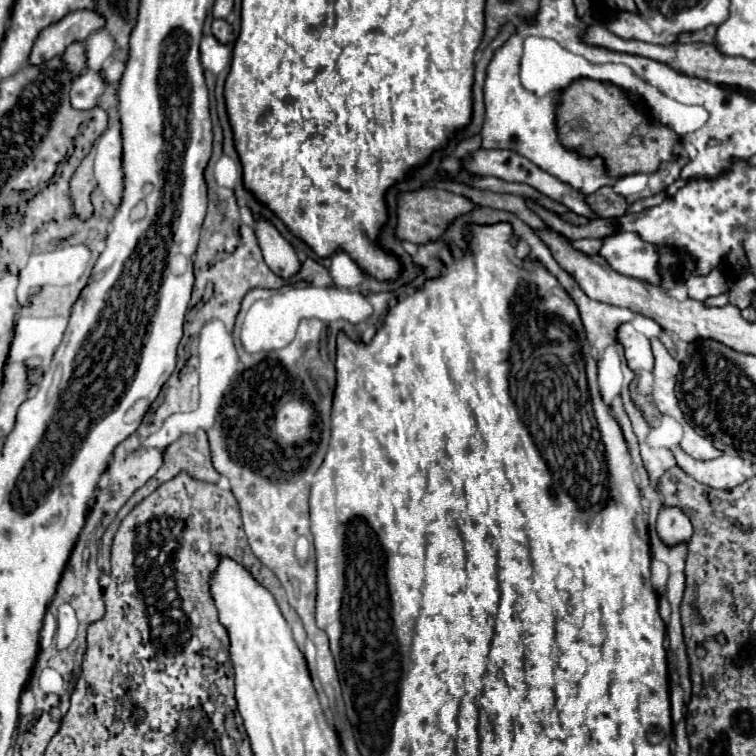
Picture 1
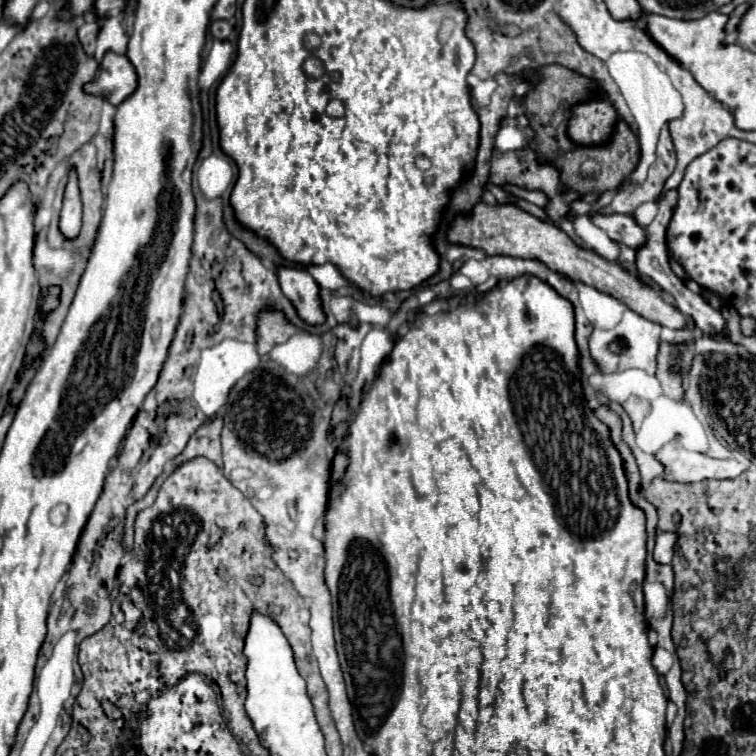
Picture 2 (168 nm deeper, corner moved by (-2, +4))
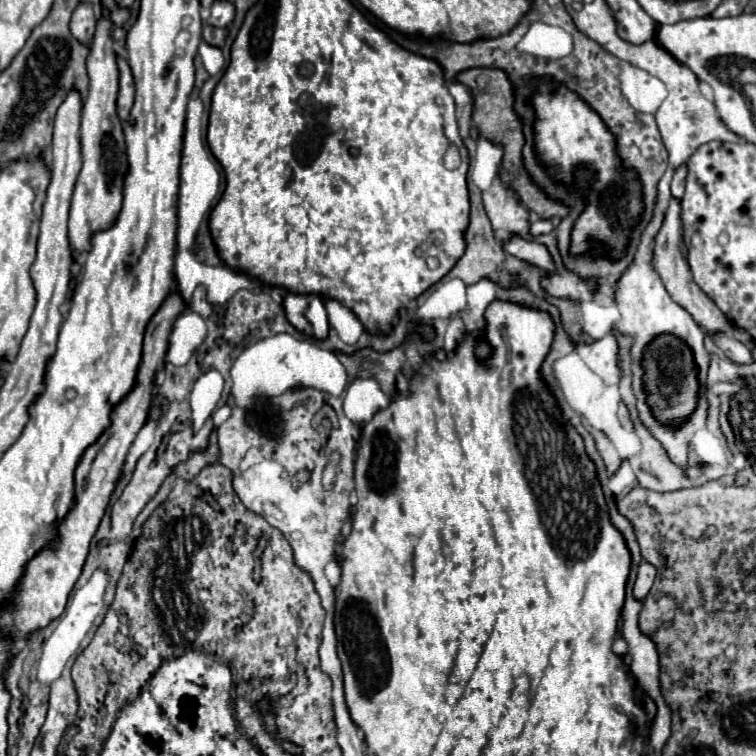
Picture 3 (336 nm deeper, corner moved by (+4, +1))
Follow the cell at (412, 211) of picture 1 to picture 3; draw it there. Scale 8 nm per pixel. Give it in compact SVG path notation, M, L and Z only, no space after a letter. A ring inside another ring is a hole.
M512 234L504 244L502 244L504 252L532 264L532 266L538 266L542 270L550 270L554 272L556 270L556 264L548 252L548 248L544 244L538 244L536 240L526 240L522 238L520 234Z

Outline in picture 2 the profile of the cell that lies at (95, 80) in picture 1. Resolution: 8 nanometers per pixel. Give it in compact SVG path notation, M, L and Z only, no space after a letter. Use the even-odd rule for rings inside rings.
M112 51L106 53L104 67L106 71L98 71L96 81L88 83L86 91L106 97L114 107L118 107L136 91L138 77L134 75L134 67L130 67L130 59L126 55L118 55Z

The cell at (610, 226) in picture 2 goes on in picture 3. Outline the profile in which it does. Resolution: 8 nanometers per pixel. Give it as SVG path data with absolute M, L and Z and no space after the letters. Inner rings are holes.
M670 200L666 218L662 222L660 232L654 238L654 250L652 250L654 258L654 268L660 274L668 294L672 296L674 302L678 302L682 308L686 308L690 312L690 316L696 320L696 324L700 328L706 330L706 334L714 334L716 330L724 330L730 332L734 328L734 324L720 312L720 308L696 286L696 282L692 280L692 272L688 270L688 262L686 262L686 246L682 242L682 226L680 226L680 200Z

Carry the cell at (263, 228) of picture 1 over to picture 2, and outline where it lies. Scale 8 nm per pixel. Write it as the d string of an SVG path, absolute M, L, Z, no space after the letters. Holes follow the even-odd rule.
M280 267L278 281L284 295L292 301L298 317L308 325L322 325L326 321L326 313L322 309L320 287L300 267Z

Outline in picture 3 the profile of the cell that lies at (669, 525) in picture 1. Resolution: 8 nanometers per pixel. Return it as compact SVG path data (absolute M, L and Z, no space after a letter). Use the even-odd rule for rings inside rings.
M642 562L640 570L638 570L636 584L634 584L634 598L638 598L638 600L646 598L648 590L654 584L654 578L656 578L656 566L650 564L650 562Z

